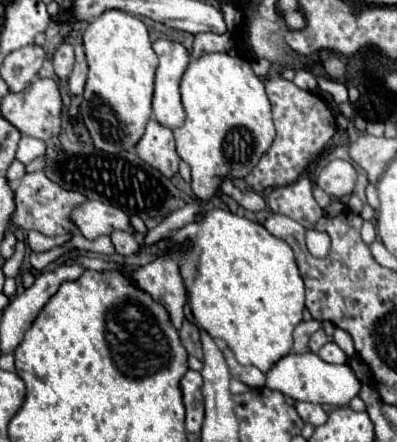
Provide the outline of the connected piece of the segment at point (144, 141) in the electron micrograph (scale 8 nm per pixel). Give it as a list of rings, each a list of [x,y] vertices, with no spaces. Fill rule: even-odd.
[[[154,119],[148,123],[144,137],[136,145],[136,153],[168,179],[178,173],[180,157],[174,147],[172,131]]]

